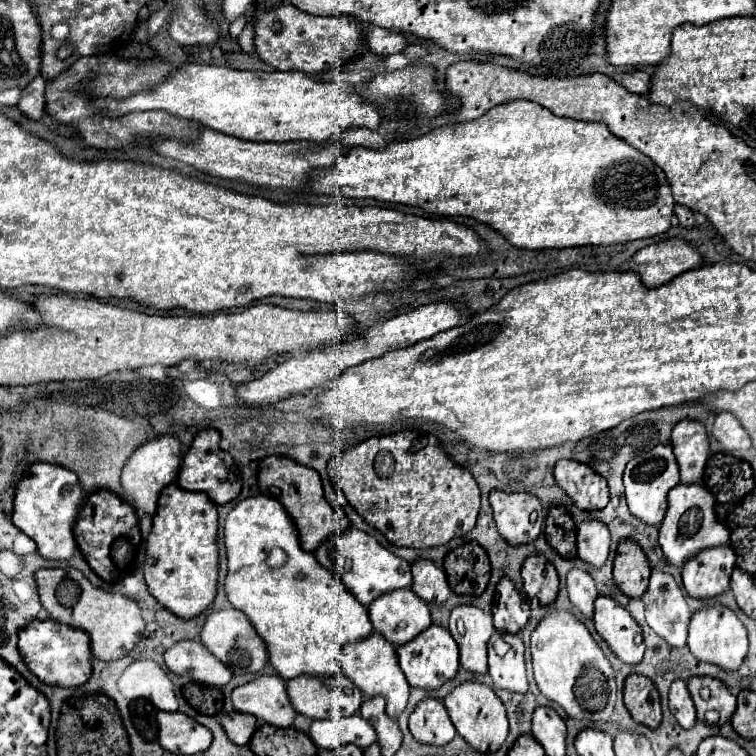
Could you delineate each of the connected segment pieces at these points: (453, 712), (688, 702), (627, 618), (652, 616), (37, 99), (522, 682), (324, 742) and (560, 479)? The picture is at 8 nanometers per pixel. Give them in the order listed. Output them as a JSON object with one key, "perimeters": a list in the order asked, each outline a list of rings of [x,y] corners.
{"perimeters":[[[[467,682],[463,686],[457,686],[445,698],[445,708],[447,708],[447,712],[451,716],[451,722],[455,724],[457,732],[479,754],[495,754],[503,746],[503,742],[505,742],[505,738],[509,734],[507,714],[505,714],[505,706],[493,694],[491,688],[487,688],[483,684],[477,684],[477,682]]],[[[677,680],[677,682],[671,684],[671,690],[669,690],[669,708],[671,708],[671,714],[677,718],[677,722],[681,724],[681,728],[689,730],[697,722],[695,704],[693,704],[691,694],[687,690],[687,684],[683,680]]],[[[609,596],[595,600],[595,628],[613,654],[625,664],[639,664],[645,654],[641,626]]],[[[661,570],[651,572],[643,604],[647,624],[653,628],[653,632],[659,634],[669,646],[685,648],[691,610],[671,574]]],[[[37,74],[27,84],[27,88],[21,92],[17,106],[25,116],[29,116],[33,120],[41,118],[41,114],[45,110],[45,78],[41,74]]],[[[501,634],[501,636],[511,646],[511,650],[503,658],[499,658],[493,646],[489,646],[489,676],[493,678],[493,684],[497,688],[525,694],[529,690],[529,684],[523,660],[523,642],[511,634]]],[[[359,714],[341,720],[315,720],[309,728],[309,736],[317,744],[317,748],[325,750],[333,750],[343,744],[369,748],[373,742],[377,742],[375,728]]],[[[559,460],[553,472],[557,484],[583,512],[605,508],[609,502],[609,490],[603,476],[597,476],[589,466],[575,460]]]]}

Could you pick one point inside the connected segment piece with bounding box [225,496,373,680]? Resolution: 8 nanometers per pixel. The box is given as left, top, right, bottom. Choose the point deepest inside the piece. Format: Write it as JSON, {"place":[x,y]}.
{"place":[305,615]}

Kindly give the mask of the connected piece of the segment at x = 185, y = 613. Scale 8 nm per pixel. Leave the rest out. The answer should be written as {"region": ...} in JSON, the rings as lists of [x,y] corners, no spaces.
{"region":[[[169,484],[161,492],[157,502],[157,512],[153,516],[153,530],[147,540],[147,562],[145,562],[145,582],[151,596],[177,618],[191,620],[205,612],[217,594],[217,506],[203,492],[187,492]]]}

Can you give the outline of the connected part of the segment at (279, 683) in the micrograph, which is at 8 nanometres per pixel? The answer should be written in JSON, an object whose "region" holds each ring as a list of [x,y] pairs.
{"region":[[[259,676],[233,690],[233,706],[237,712],[255,716],[261,724],[289,728],[297,712],[289,704],[285,682],[279,676]]]}

